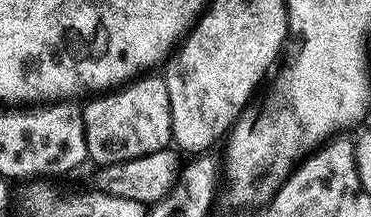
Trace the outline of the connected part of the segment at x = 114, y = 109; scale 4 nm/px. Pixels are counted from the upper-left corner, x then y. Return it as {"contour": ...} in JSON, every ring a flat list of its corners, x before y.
{"contour":[[142,74,116,89,109,89,98,94,89,104,84,104,85,139,88,141,88,158,94,159,94,164,122,163,135,157,143,157,147,153,164,151,170,146,173,130,171,129,171,101,167,93,167,85,160,74]]}

